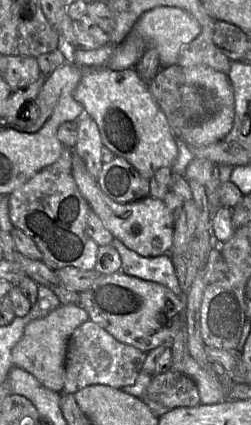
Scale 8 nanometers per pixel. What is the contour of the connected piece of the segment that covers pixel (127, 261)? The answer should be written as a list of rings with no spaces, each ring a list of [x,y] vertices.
[[[113,238],[113,246],[120,254],[121,272],[142,280],[160,283],[178,296],[187,294],[181,289],[179,280],[169,254],[156,257],[143,257],[129,249],[119,239]]]

